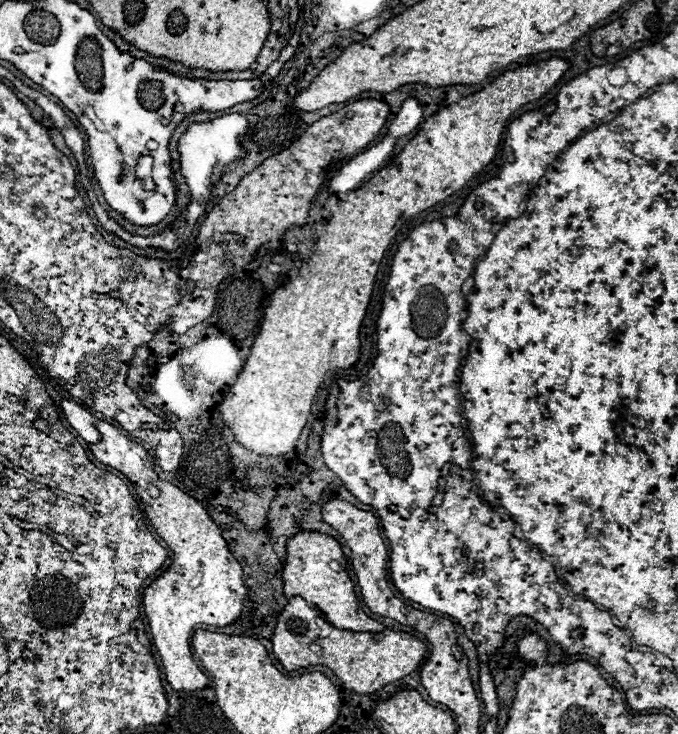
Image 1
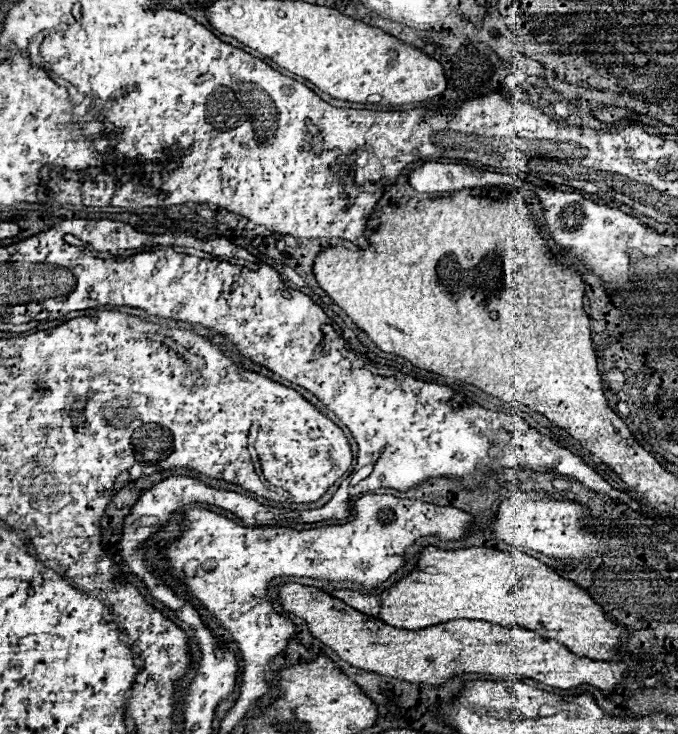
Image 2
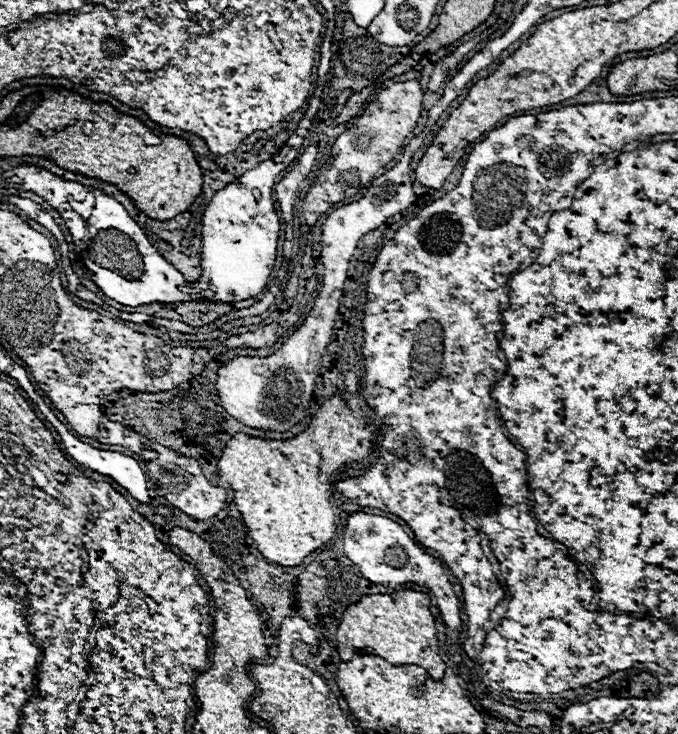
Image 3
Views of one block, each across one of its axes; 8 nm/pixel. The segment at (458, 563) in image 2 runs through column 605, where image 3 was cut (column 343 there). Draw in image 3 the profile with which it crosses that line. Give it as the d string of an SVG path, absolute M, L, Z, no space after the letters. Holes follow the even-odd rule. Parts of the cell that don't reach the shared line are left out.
M398 590L392 594L370 594L360 602L348 606L338 624L338 654L342 660L352 660L356 650L362 648L370 654L384 658L390 664L416 664L422 666L434 680L442 680L446 664L438 654L438 638L434 616L428 610L430 596L416 590Z

